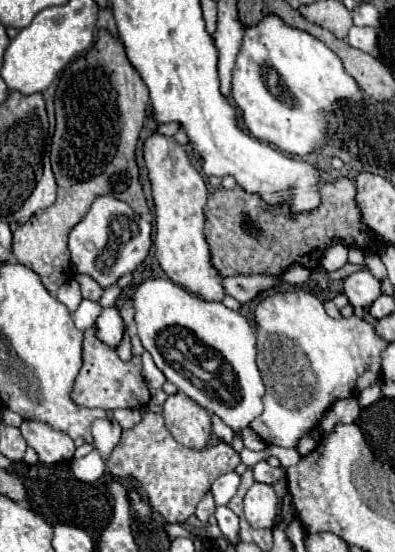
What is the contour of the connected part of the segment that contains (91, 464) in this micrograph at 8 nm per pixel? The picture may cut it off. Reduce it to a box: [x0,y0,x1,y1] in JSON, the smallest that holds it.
[72,450,106,482]

